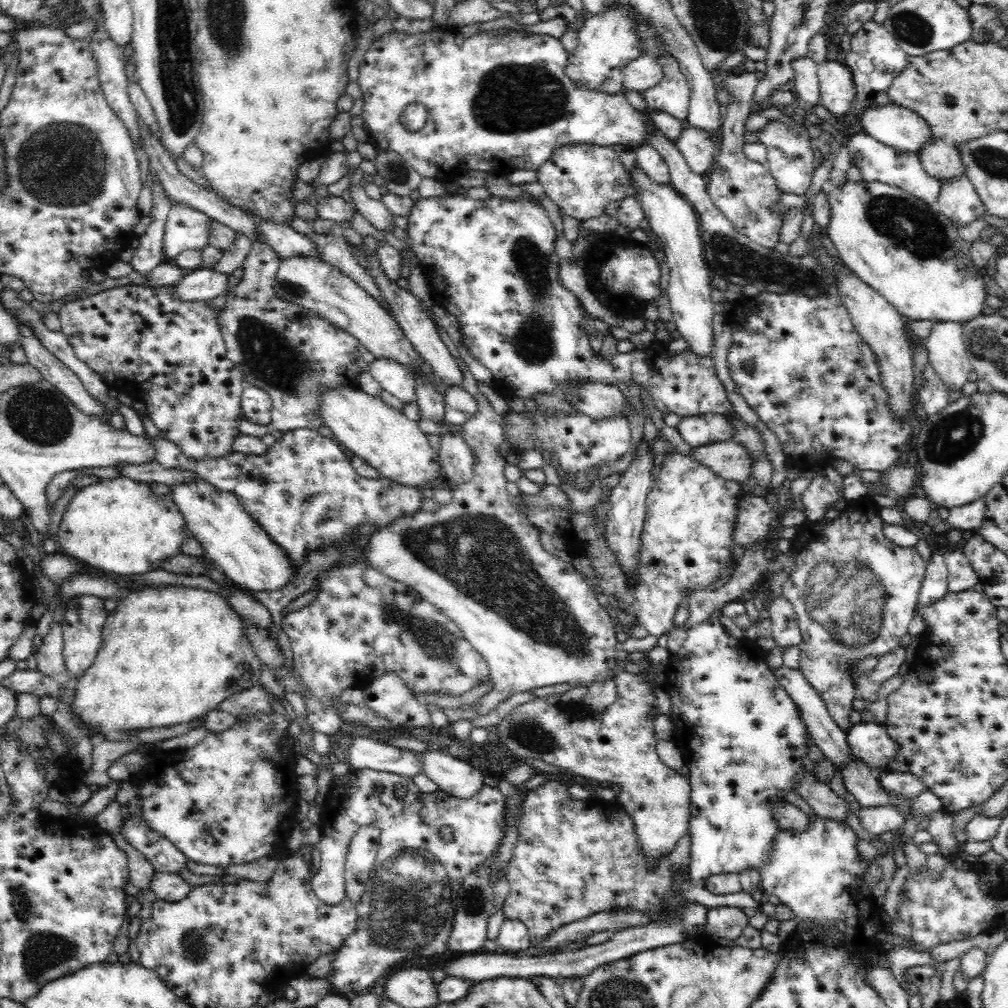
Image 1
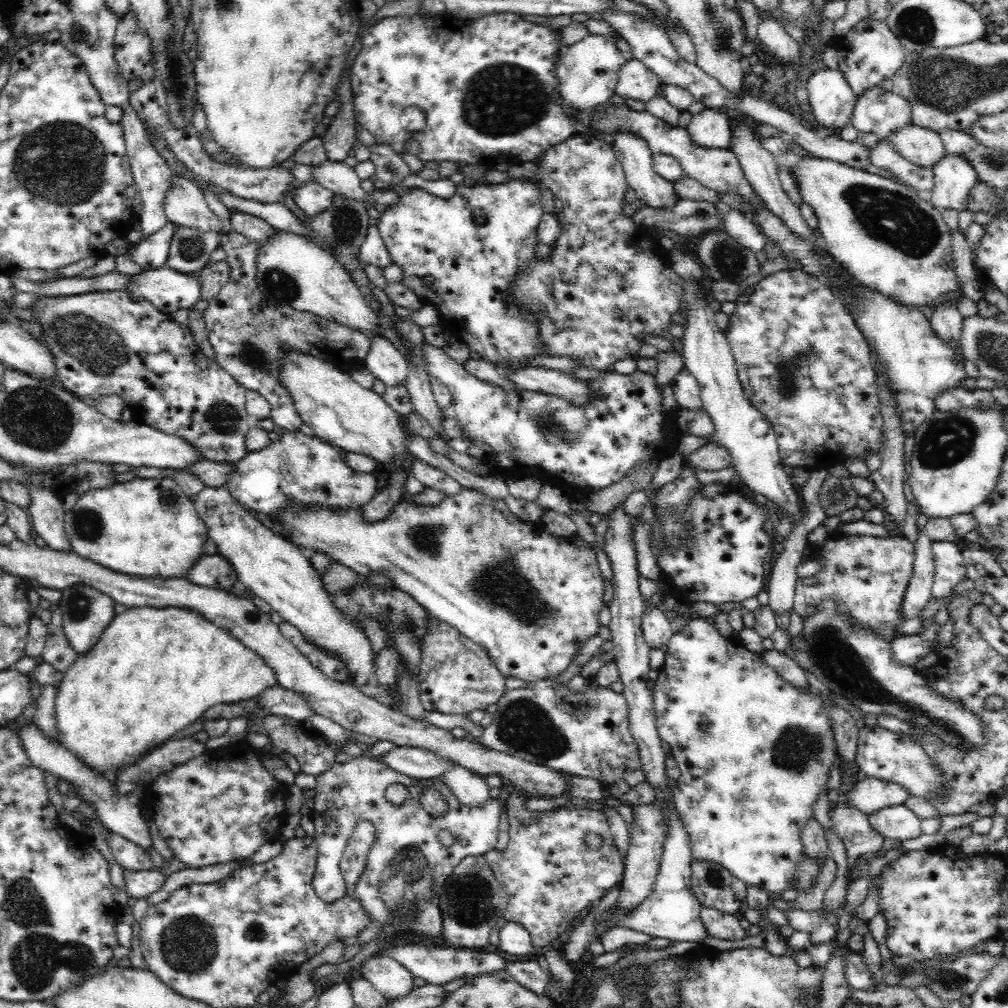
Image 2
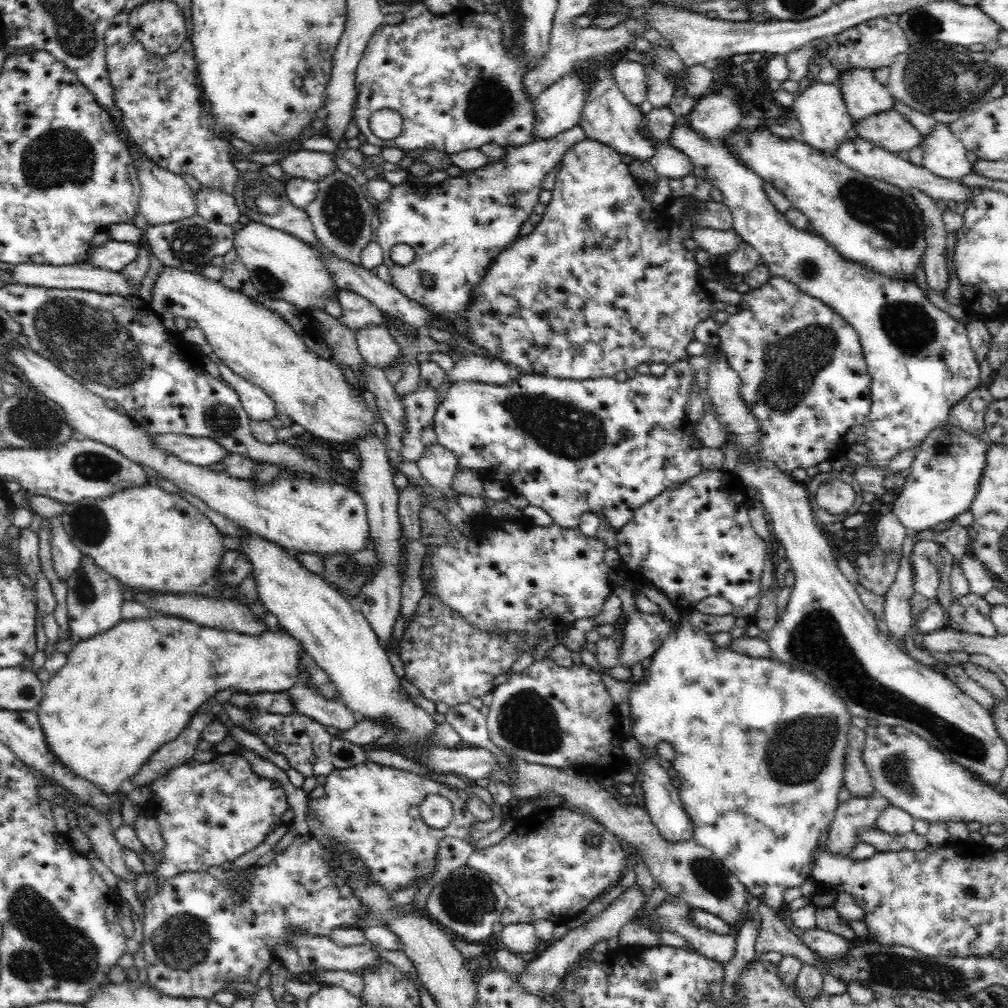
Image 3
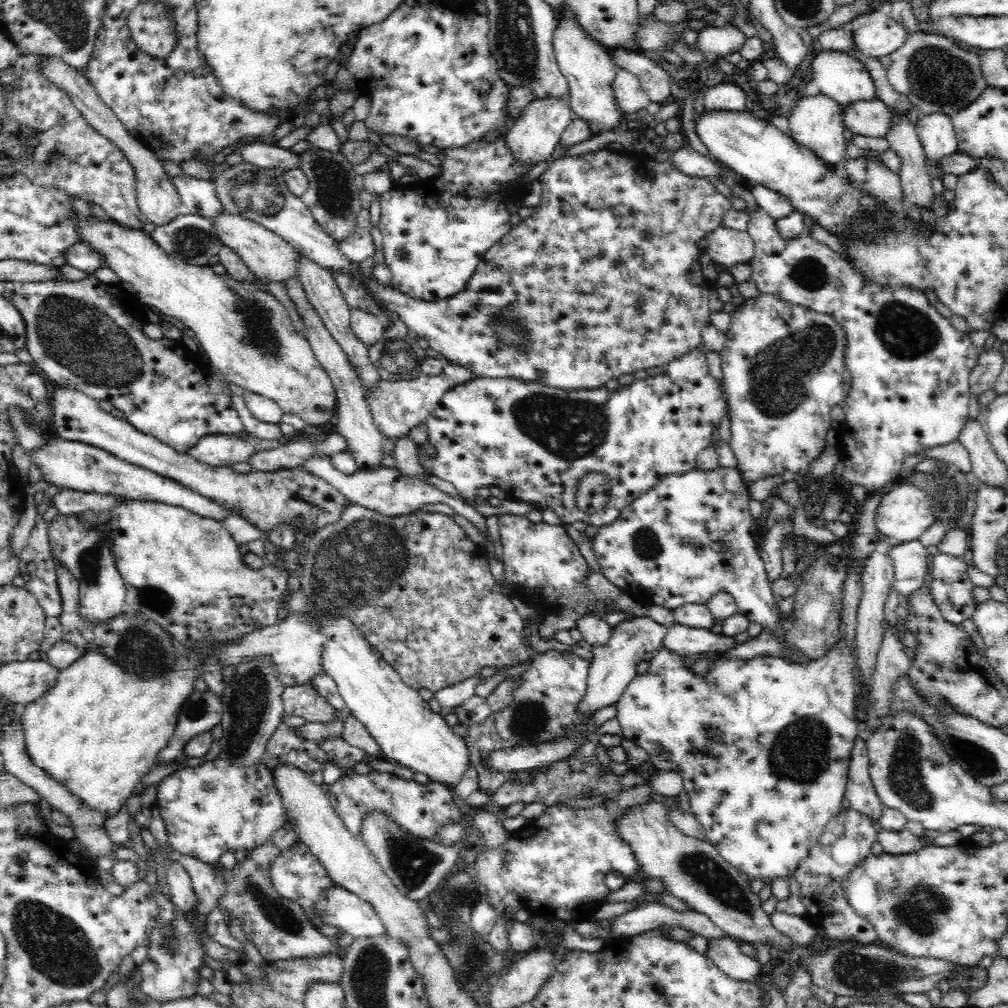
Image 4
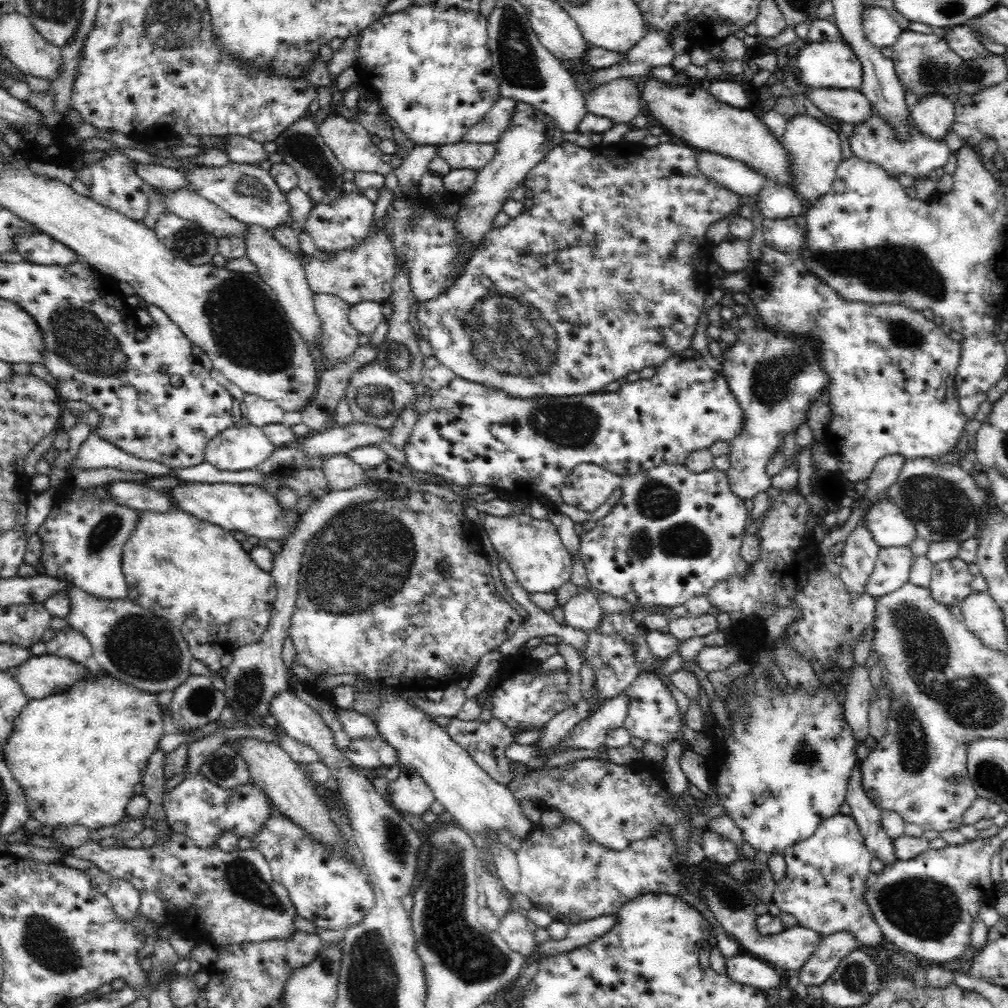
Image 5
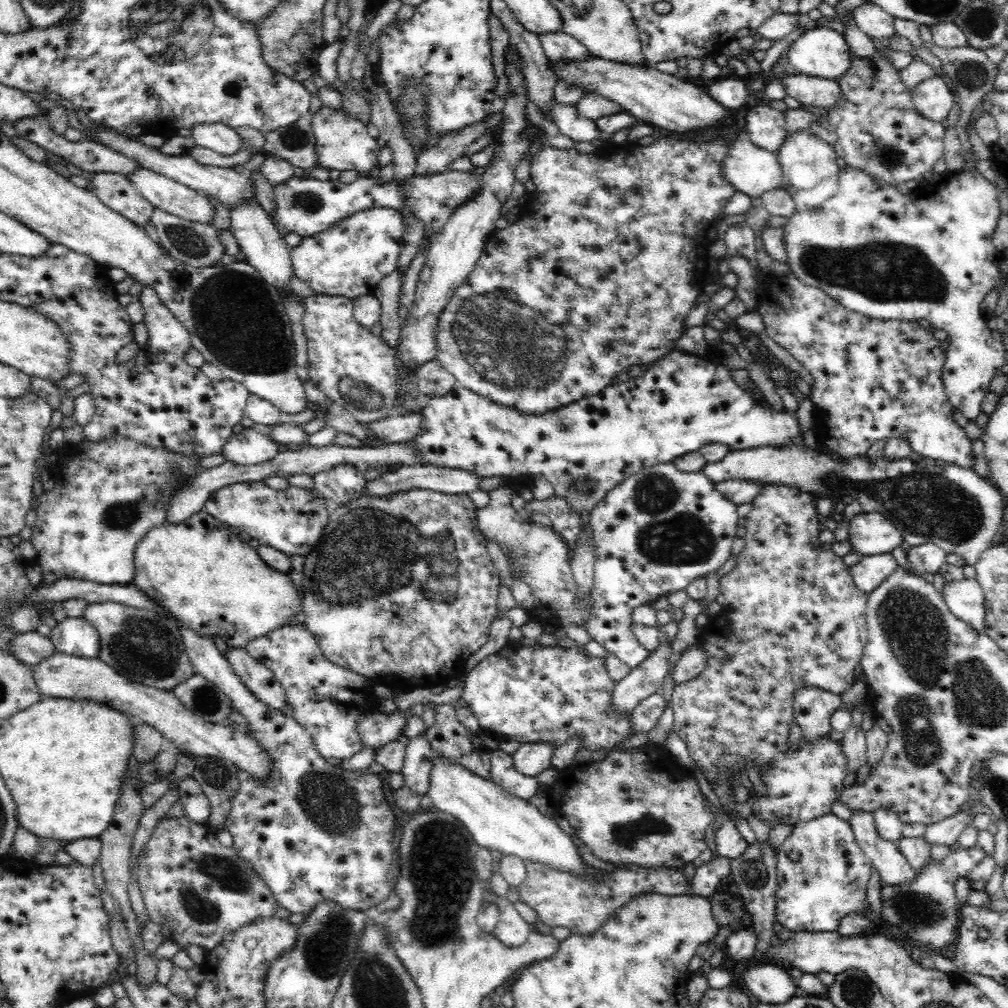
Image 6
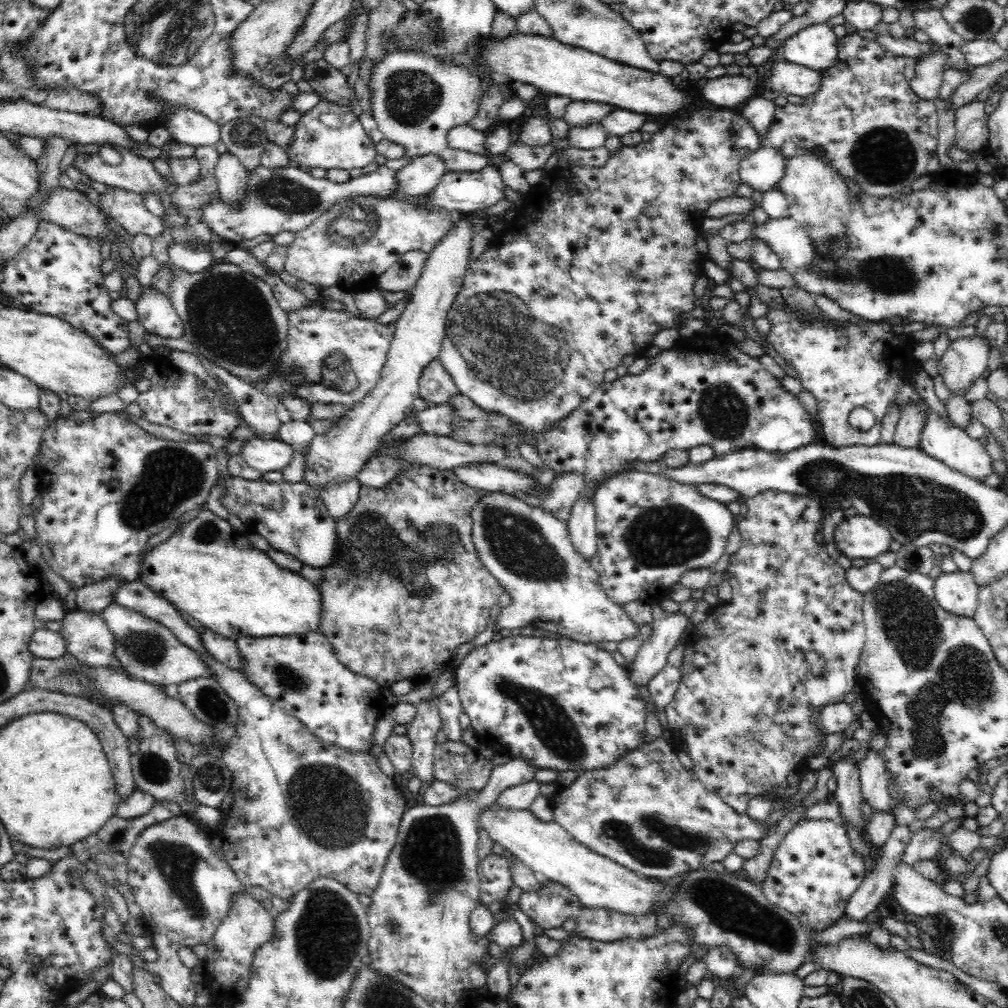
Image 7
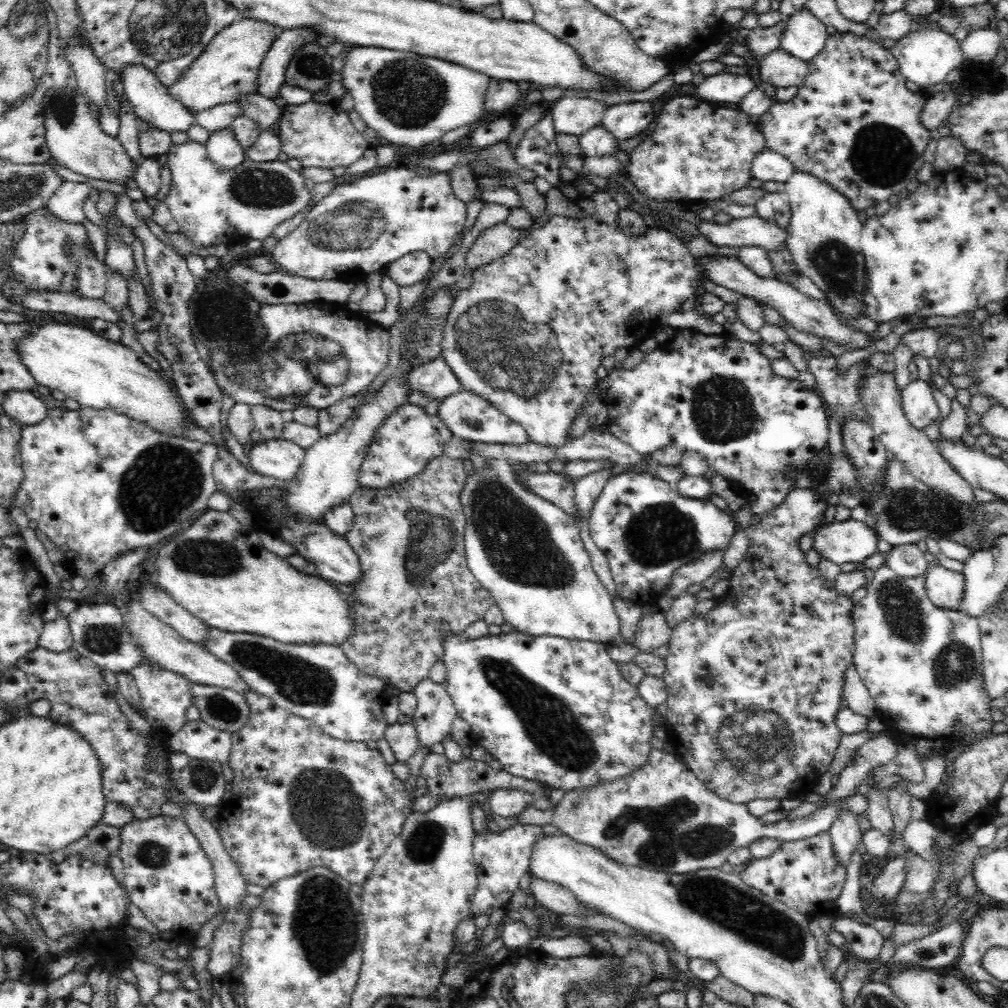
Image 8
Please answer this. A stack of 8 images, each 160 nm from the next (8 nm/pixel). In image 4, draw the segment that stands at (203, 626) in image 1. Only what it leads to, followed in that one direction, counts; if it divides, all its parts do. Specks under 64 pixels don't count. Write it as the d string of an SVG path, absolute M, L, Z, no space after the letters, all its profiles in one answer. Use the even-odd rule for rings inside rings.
M351 503L343 512L338 521L332 522L326 526L322 526L320 530L317 530L310 538L305 540L306 548L303 554L300 565L302 571L300 572L300 593L304 595L304 601L307 602L305 606L307 608L302 613L290 613L283 620L279 620L277 624L264 627L256 632L244 635L237 643L236 641L228 643L220 652L221 668L224 666L236 666L240 664L242 658L246 656L265 656L273 662L278 669L280 680L282 684L287 687L296 686L298 684L310 683L316 677L320 675L328 675L322 666L323 652L327 647L327 644L331 641L331 638L327 634L323 633L323 626L328 622L342 622L344 618L348 618L353 623L354 627L362 633L362 637L366 639L368 647L374 653L380 654L384 662L388 663L396 673L398 677L402 679L404 684L411 686L412 688L428 688L431 695L440 690L440 688L446 688L446 686L454 686L466 678L474 677L478 670L482 670L484 666L493 666L496 668L506 668L506 666L512 666L512 671L520 670L525 667L536 655L530 643L522 645L520 641L520 631L523 628L522 619L518 614L516 608L513 606L508 595L504 593L502 587L496 583L494 576L490 572L488 555L484 547L476 545L470 538L467 537L464 530L455 522L454 518L441 514L440 512L427 512L422 509L415 511L411 514L403 516L390 516L378 513L374 510L369 510L356 503ZM96 649L85 653L68 668L61 670L58 680L34 702L21 709L19 718L23 728L26 751L32 763L42 773L60 783L66 792L80 799L86 807L109 818L118 814L127 800L136 793L136 785L149 770L157 766L162 749L172 738L176 718L184 698L194 688L196 672L202 673L200 659L194 656L193 666L188 658L178 657L171 673L156 678L138 679L134 671L126 671Z

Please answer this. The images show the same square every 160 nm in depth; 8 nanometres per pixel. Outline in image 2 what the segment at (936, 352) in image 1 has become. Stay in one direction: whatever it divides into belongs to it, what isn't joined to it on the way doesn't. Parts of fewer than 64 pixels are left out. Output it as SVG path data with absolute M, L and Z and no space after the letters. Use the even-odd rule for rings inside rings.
M944 300L934 306L934 311L929 318L931 327L939 337L949 344L958 344L962 318L953 300Z

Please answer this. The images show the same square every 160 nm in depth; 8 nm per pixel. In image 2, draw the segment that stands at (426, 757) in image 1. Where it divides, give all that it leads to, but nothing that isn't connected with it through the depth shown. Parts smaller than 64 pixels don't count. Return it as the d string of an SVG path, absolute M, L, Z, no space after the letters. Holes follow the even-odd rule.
M460 765L450 767L439 778L468 807L481 807L490 798L485 779Z

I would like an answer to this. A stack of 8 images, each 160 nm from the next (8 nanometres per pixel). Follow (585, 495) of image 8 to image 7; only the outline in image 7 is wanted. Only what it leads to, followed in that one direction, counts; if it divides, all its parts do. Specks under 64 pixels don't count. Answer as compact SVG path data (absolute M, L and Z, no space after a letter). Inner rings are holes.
M579 496L574 502L567 529L572 545L582 559L591 560L597 552L596 505L594 498Z

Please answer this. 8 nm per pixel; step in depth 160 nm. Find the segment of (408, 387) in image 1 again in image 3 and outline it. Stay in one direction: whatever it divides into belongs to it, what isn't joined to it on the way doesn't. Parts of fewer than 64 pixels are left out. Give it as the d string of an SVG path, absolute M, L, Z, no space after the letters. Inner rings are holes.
M384 325L364 326L354 333L358 350L365 362L383 370L396 364L400 349Z

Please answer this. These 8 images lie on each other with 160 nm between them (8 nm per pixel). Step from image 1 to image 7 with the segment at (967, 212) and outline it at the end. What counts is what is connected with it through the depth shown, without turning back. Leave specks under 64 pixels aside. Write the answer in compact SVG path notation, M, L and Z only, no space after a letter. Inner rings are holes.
M934 44L926 55L916 58L916 76L910 82L911 89L924 100L934 100L939 95L940 84L949 67L950 56L938 44Z

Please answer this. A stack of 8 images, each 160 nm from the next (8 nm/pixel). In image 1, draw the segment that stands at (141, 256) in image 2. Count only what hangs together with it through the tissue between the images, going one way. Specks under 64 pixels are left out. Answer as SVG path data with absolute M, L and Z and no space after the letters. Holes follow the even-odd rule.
M171 205L162 238L162 262L172 262L182 250L208 246L208 218L190 207Z

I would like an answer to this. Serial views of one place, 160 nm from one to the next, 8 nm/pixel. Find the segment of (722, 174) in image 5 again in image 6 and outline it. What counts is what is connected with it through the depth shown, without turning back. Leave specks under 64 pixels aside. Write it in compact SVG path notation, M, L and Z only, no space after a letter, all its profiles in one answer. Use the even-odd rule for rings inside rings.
M740 138L723 162L723 175L740 192L751 198L781 188L783 172L774 152Z

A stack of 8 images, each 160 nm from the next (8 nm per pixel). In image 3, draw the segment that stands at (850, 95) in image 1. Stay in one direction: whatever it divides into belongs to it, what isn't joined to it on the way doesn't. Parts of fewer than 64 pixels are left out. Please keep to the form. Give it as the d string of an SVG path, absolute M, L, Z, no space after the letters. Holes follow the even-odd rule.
M816 82L816 84L810 85L796 96L790 110L800 122L804 144L828 155L834 155L837 150L840 150L840 146L847 142L846 134L853 128L855 122L846 110L840 87L833 83Z

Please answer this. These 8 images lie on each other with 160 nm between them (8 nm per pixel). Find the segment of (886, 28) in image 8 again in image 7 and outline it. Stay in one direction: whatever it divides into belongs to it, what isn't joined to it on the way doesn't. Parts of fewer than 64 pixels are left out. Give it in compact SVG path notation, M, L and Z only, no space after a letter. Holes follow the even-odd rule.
M900 21L894 22L888 26L889 34L877 34L876 42L880 47L884 47L894 55L917 57L926 55L933 46L932 42L917 42L915 39L905 37L905 28Z

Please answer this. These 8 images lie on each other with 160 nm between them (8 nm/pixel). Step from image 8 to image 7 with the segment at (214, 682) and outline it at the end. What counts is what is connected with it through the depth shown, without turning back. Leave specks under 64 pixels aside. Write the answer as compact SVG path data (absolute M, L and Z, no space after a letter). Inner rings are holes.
M116 602L110 604L102 615L115 636L115 657L133 678L170 687L190 679L215 678L211 666L192 647L182 644L168 627Z

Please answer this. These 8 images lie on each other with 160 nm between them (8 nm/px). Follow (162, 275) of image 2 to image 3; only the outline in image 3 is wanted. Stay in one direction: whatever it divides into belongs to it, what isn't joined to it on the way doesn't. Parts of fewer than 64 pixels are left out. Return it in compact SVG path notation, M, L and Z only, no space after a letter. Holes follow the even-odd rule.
M86 261L66 266L20 262L20 264L14 264L14 266L2 266L2 269L11 276L12 282L26 286L58 290L90 290L100 294L119 294L120 296L137 296L136 294L138 294L138 287L132 287L132 285L128 284L121 272L110 272L94 268L92 265L86 263Z

